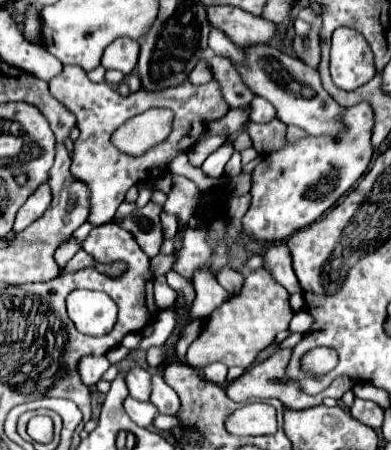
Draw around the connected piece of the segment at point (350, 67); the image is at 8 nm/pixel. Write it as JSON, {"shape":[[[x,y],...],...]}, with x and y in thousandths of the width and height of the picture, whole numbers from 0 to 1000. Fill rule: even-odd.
{"shape":[[[864,62],[849,80],[844,120],[844,169],[854,187],[875,200],[905,200],[951,178],[957,164],[951,116],[936,89],[895,62]]]}

